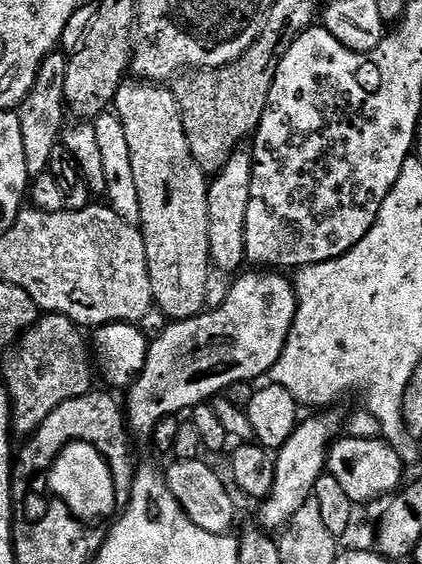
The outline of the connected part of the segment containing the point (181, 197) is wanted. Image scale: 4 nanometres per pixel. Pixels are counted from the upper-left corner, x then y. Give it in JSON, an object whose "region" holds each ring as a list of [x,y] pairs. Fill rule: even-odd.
{"region":[[[135,80],[124,81],[120,86],[113,110],[125,124],[125,140],[133,160],[133,181],[137,183],[137,200],[141,204],[139,226],[147,249],[149,284],[154,305],[165,312],[169,320],[180,322],[186,318],[195,318],[204,313],[208,305],[207,285],[213,275],[209,252],[209,178],[197,160],[193,160],[189,140],[183,131],[183,111],[175,99],[174,89],[163,84],[140,84]]]}

